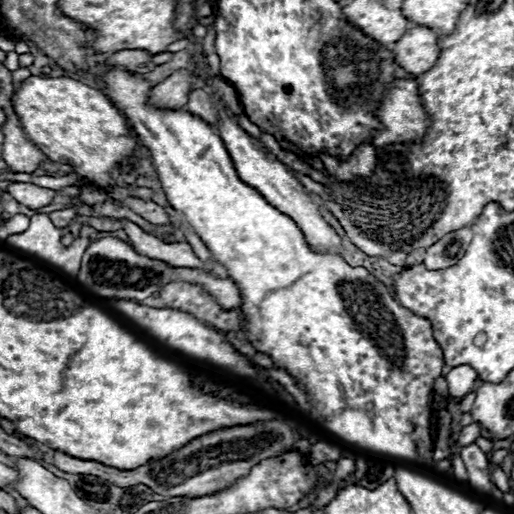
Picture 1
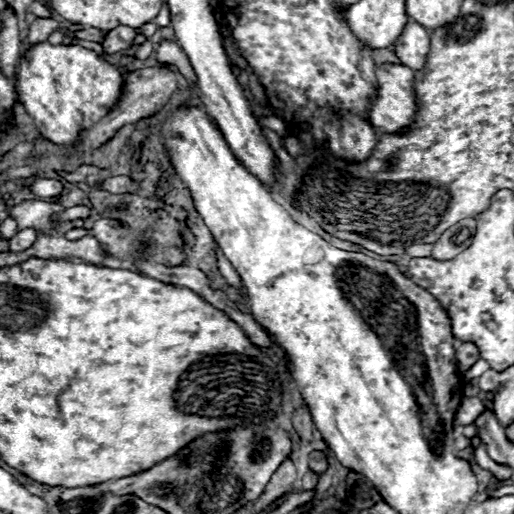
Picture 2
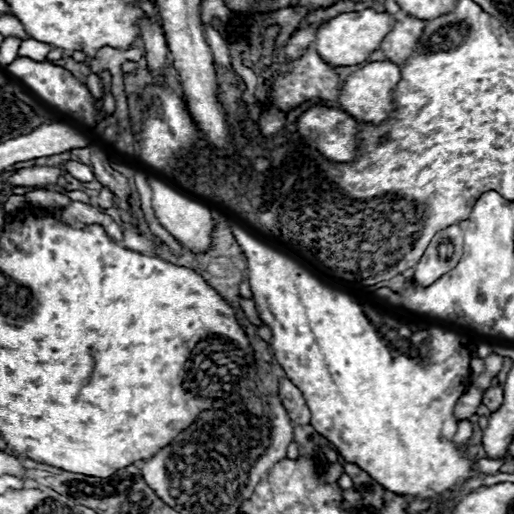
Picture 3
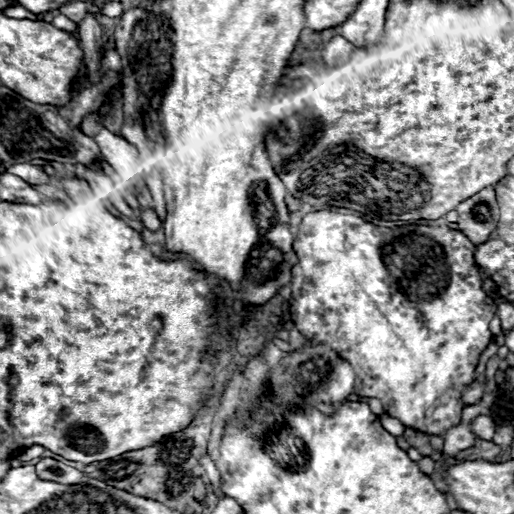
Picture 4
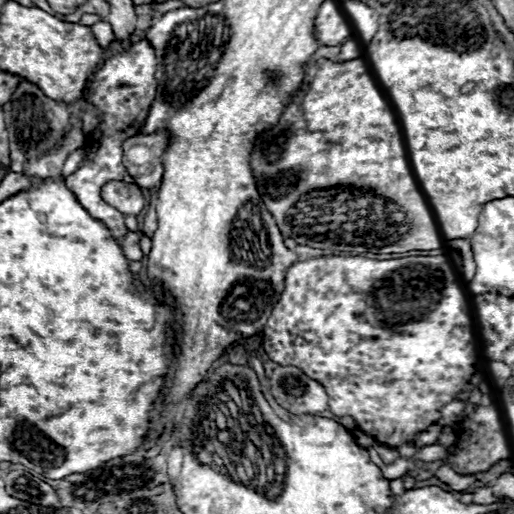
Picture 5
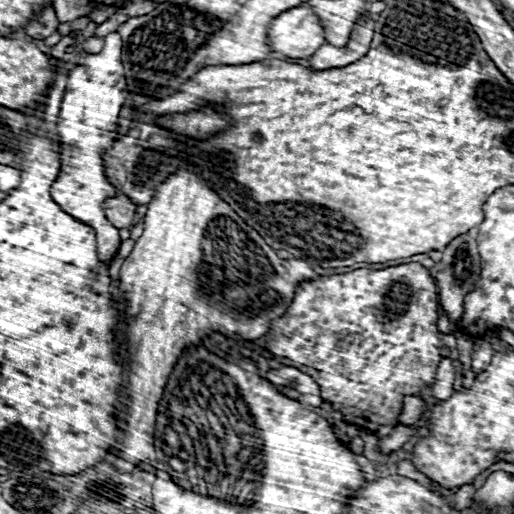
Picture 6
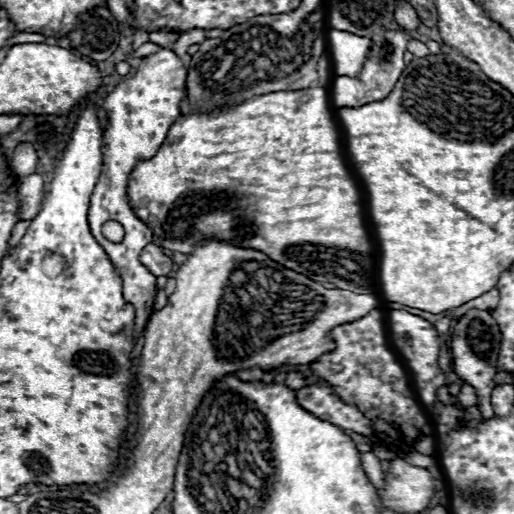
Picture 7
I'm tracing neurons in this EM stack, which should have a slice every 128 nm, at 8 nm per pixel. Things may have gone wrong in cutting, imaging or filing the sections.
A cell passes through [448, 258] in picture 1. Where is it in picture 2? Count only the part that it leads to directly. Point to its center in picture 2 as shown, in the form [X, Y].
[462, 234]

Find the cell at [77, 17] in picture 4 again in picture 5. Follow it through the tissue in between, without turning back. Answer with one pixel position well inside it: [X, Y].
[97, 5]

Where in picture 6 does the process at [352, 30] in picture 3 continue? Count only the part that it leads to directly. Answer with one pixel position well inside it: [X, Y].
[298, 34]

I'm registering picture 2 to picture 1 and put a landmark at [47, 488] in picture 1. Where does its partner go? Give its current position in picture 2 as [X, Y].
[30, 507]

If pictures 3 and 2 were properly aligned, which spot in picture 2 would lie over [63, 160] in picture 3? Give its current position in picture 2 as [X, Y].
[59, 186]

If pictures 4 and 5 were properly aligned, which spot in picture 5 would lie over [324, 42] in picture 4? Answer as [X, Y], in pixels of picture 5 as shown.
[347, 51]

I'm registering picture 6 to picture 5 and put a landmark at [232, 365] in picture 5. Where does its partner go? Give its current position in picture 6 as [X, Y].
[213, 365]

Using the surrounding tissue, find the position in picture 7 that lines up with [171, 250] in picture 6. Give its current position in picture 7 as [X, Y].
[201, 294]

